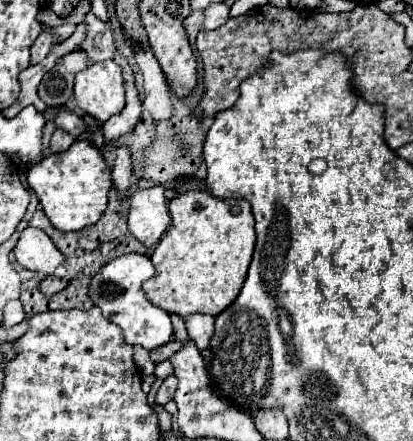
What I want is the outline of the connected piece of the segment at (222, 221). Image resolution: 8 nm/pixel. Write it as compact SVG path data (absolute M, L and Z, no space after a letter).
M187 191L169 201L169 213L173 221L151 253L157 275L143 283L143 291L149 295L149 301L153 305L167 311L169 315L175 313L185 319L193 313L207 313L217 317L237 299L247 277L247 269L255 249L255 219L251 213L251 205L245 199L223 201L209 195L207 191Z

